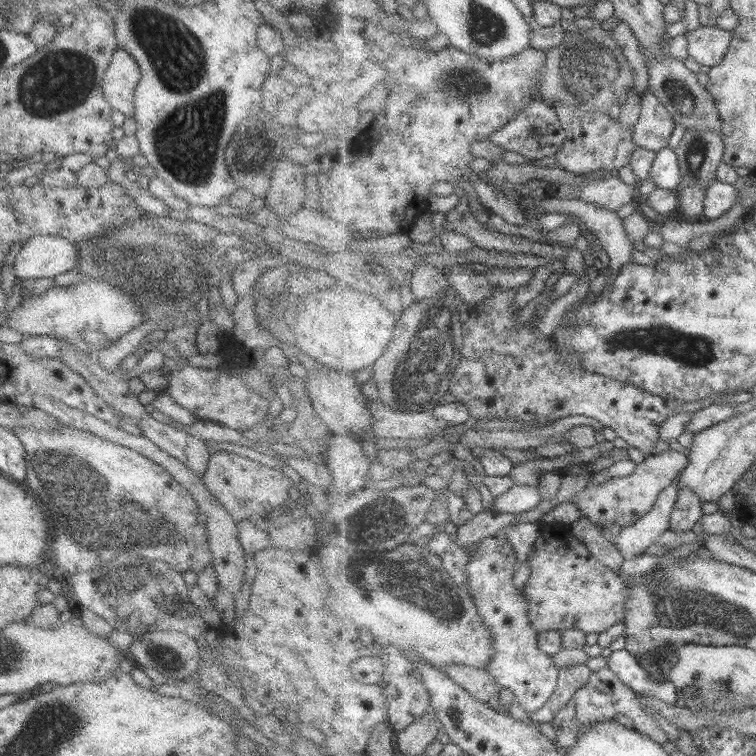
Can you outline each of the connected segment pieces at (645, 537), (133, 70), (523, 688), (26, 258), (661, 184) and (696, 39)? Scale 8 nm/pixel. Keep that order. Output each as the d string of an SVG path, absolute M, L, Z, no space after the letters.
M675 480L673 486L663 490L649 516L641 517L637 523L620 530L615 544L625 560L633 560L645 554L643 550L647 550L655 539L670 528L670 520L679 492L679 482Z
M118 46L112 52L101 82L102 95L113 110L126 117L134 115L133 95L139 78L140 72L135 59Z
M499 537L484 538L476 548L475 554L470 554L471 562L467 564L466 584L468 593L474 598L478 607L478 613L482 615L483 622L490 630L491 638L494 639L494 657L486 668L488 673L497 681L499 686L508 688L514 693L515 701L526 711L527 714L537 712L541 706L550 702L550 698L556 691L560 667L555 664L553 656L541 651L539 648L539 631L530 619L530 606L524 590L517 590L513 584L513 576L517 569L517 554L510 541Z
M53 234L29 237L16 254L12 271L17 279L53 278L75 268L78 254L73 242Z
M665 147L657 153L650 179L655 182L657 188L676 191L682 183L680 162L676 149L672 150L670 147Z
M715 24L705 27L699 25L685 35L687 52L695 65L713 69L723 62L731 48L732 31L721 30Z

